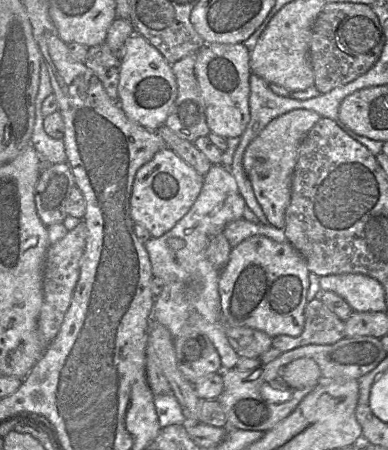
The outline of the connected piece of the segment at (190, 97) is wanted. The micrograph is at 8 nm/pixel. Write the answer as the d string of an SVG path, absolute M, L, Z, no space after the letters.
M196 54L188 55L172 64L177 96L165 125L181 139L194 142L210 134L205 106L194 67Z

